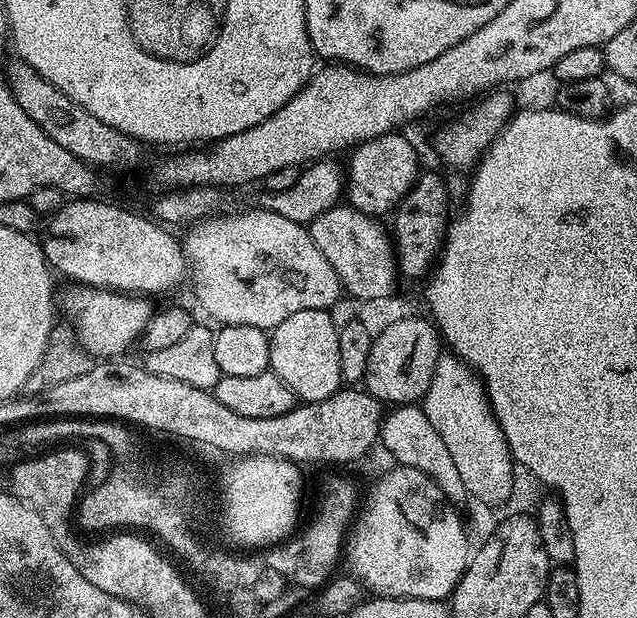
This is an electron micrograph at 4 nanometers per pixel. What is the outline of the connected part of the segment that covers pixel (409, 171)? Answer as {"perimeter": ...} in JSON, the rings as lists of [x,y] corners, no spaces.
{"perimeter":[[[400,131],[389,132],[386,134],[386,136],[376,136],[375,138],[371,138],[370,140],[363,140],[360,144],[356,145],[356,147],[352,149],[353,157],[351,157],[349,160],[349,172],[347,168],[347,175],[344,177],[343,180],[343,192],[344,195],[347,197],[347,200],[349,196],[348,203],[357,212],[362,212],[363,214],[367,214],[368,216],[374,218],[384,217],[384,212],[386,212],[386,214],[392,213],[394,209],[396,209],[397,205],[400,204],[403,197],[408,194],[410,188],[412,188],[413,186],[413,183],[415,183],[415,181],[417,180],[417,177],[419,175],[419,167],[417,168],[417,152],[415,149],[413,149],[412,142],[409,141],[407,137],[401,135],[405,134],[402,134]]]}

